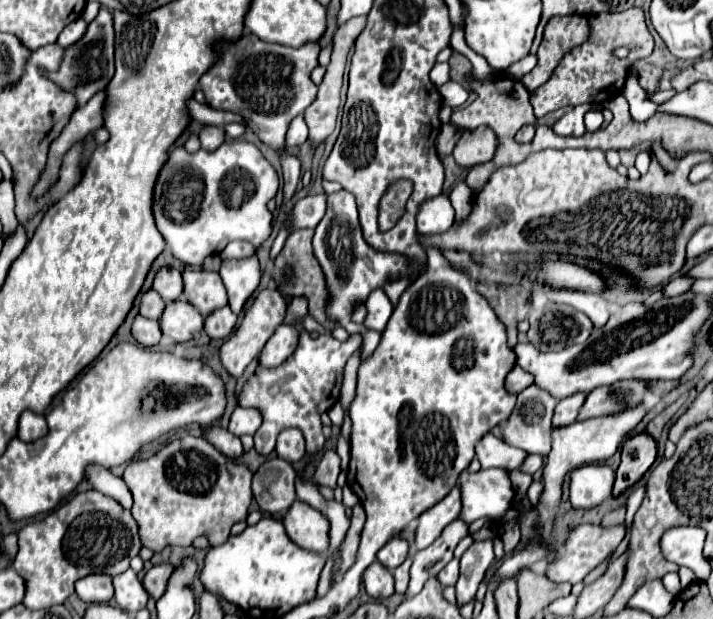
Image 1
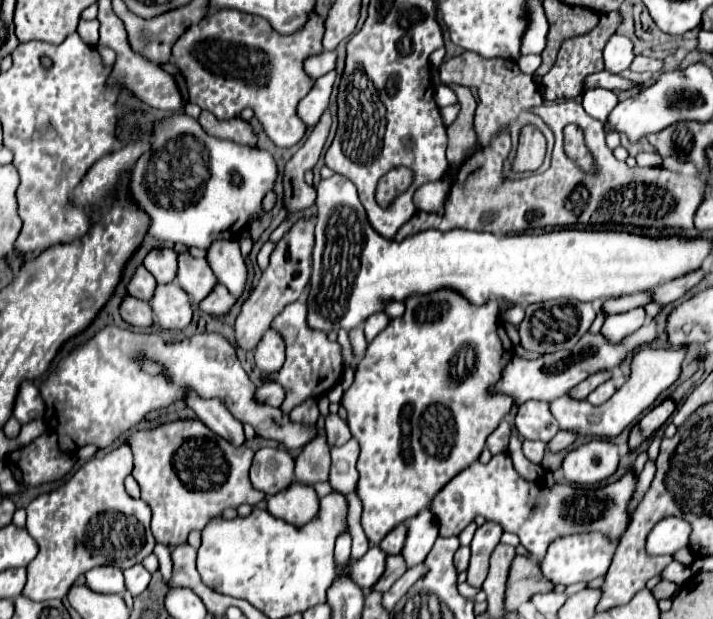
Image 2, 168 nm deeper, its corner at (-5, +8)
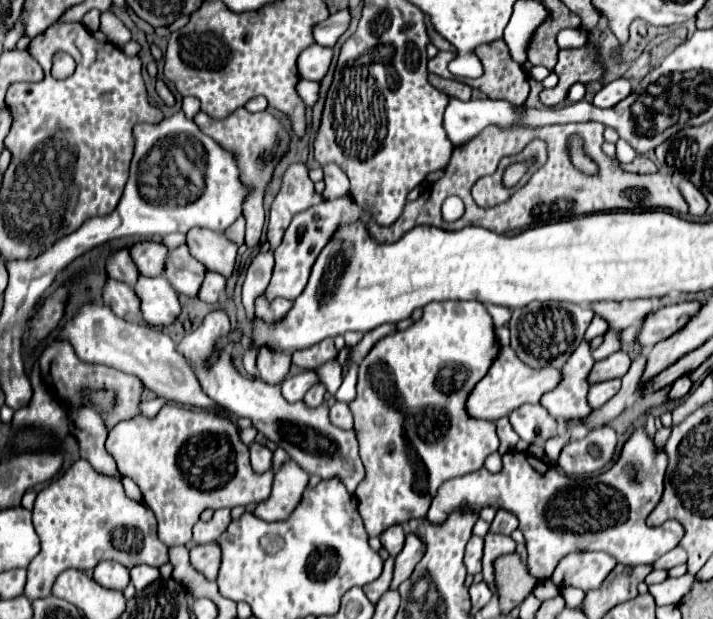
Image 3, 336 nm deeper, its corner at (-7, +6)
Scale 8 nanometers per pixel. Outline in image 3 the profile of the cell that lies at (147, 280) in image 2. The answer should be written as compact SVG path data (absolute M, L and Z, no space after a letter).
M120 250L120 252L112 254L106 262L106 270L108 270L110 278L120 280L120 282L128 284L130 288L134 288L136 280L140 278L140 270L136 268L136 264L134 264L128 250Z

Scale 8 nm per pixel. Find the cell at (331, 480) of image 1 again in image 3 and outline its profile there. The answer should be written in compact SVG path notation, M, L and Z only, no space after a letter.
M336 402L336 404L330 408L330 420L332 420L332 424L336 424L338 428L352 430L352 412L348 410L348 404Z

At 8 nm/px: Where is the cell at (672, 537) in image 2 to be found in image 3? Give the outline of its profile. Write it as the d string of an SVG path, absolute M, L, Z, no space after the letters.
M642 428L634 430L624 444L618 462L610 470L594 476L568 478L528 452L508 452L502 456L502 470L498 474L480 468L478 472L444 482L432 500L428 522L444 524L456 510L480 514L488 506L512 512L518 516L528 544L528 570L538 580L548 580L560 558L570 552L602 550L624 566L654 564L662 554L678 546L684 536L684 528L678 522L666 522L656 528L648 528L644 522L660 502L664 472L666 454L654 450L652 440Z

